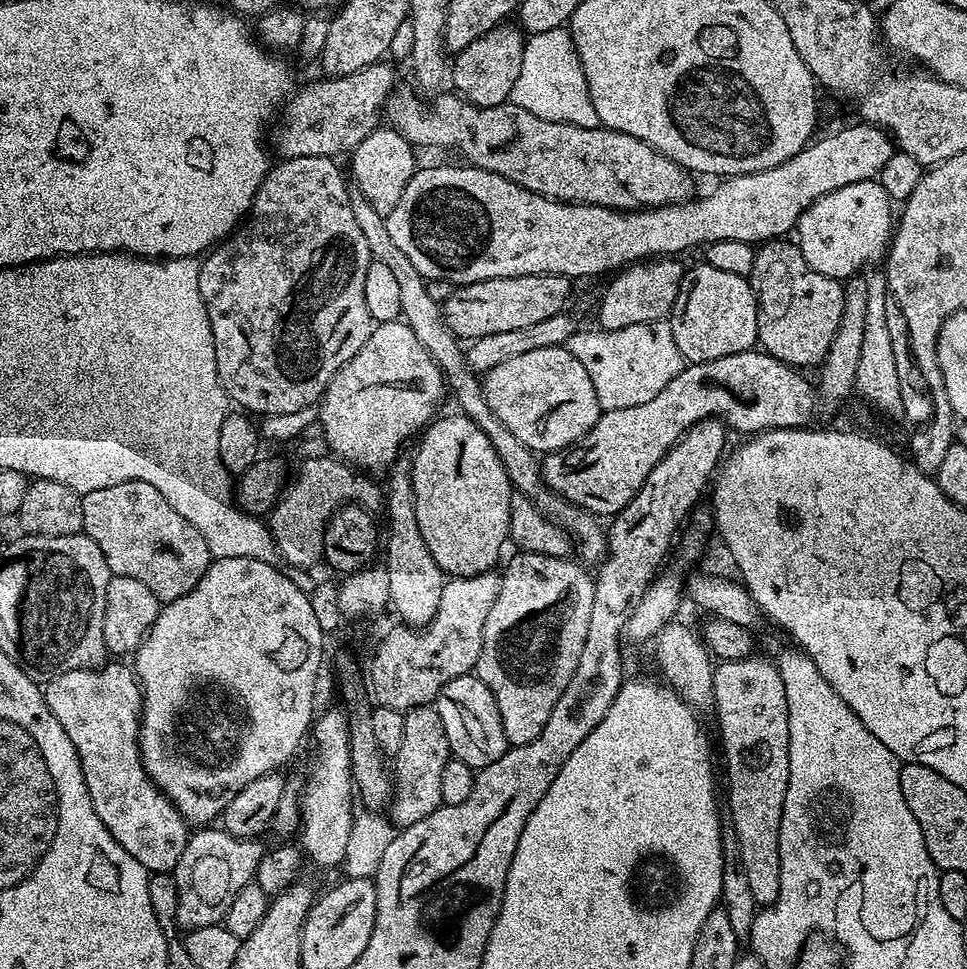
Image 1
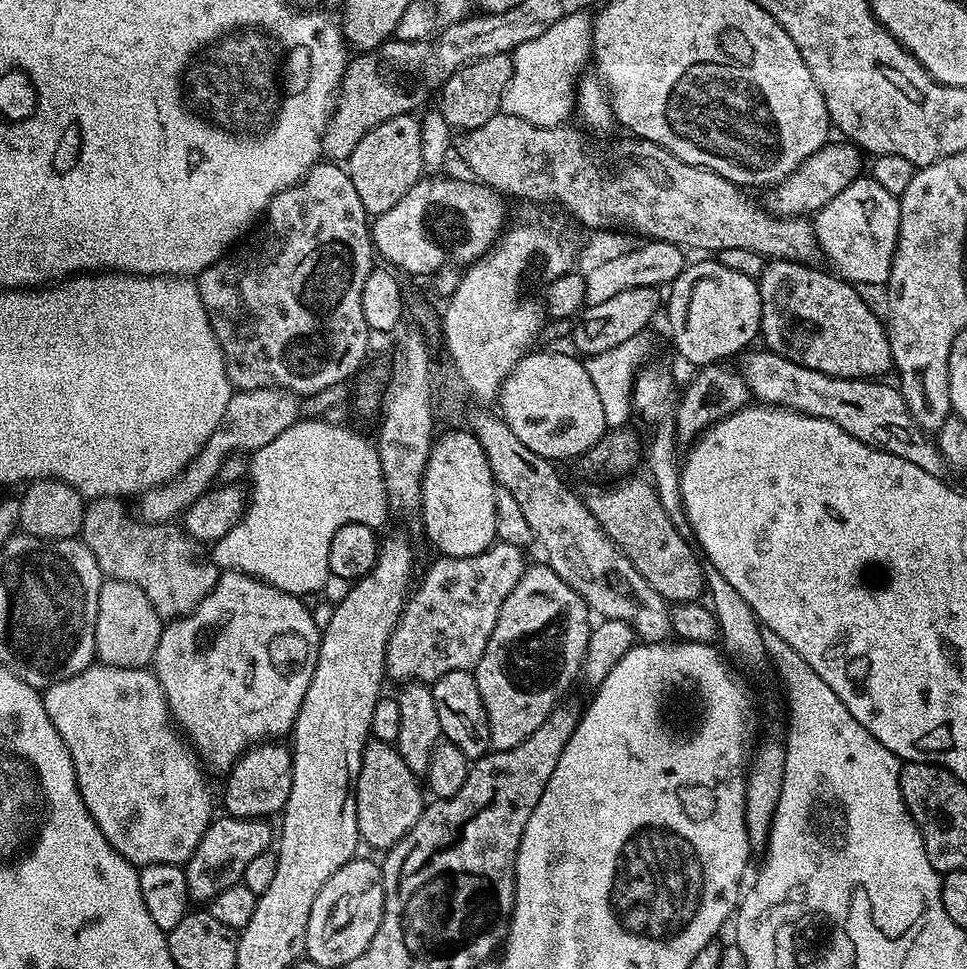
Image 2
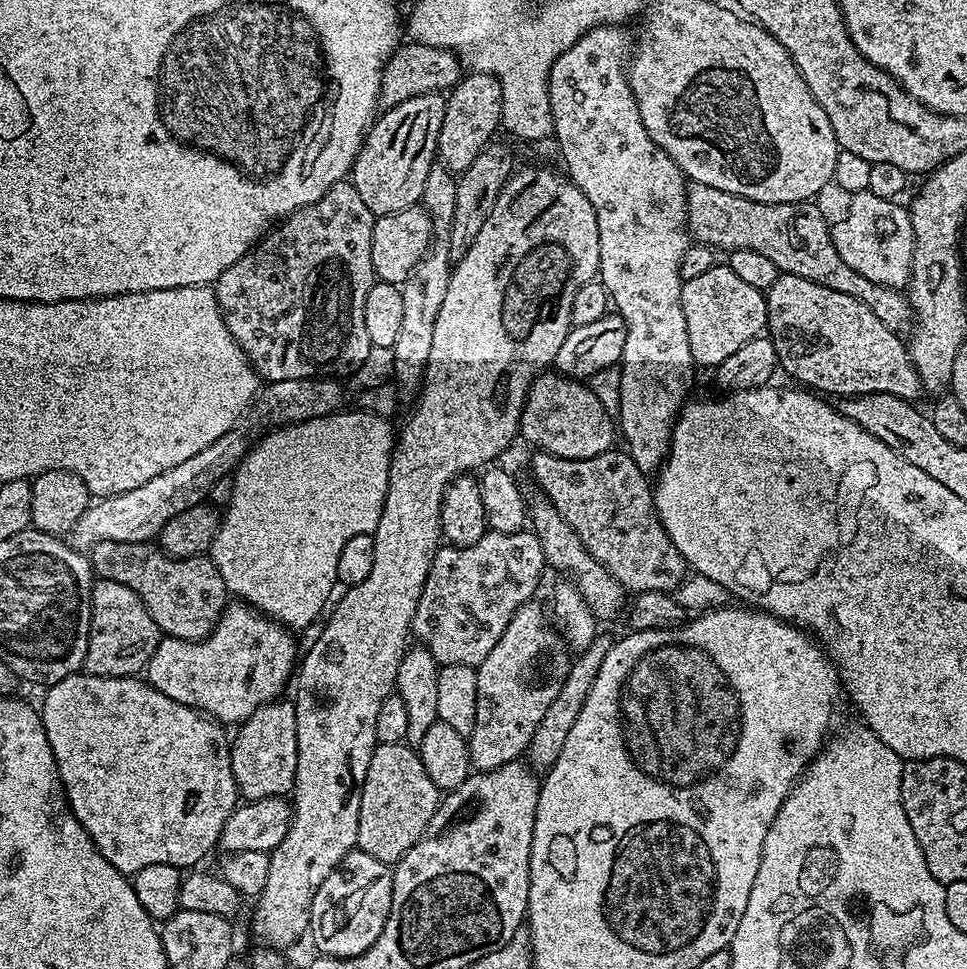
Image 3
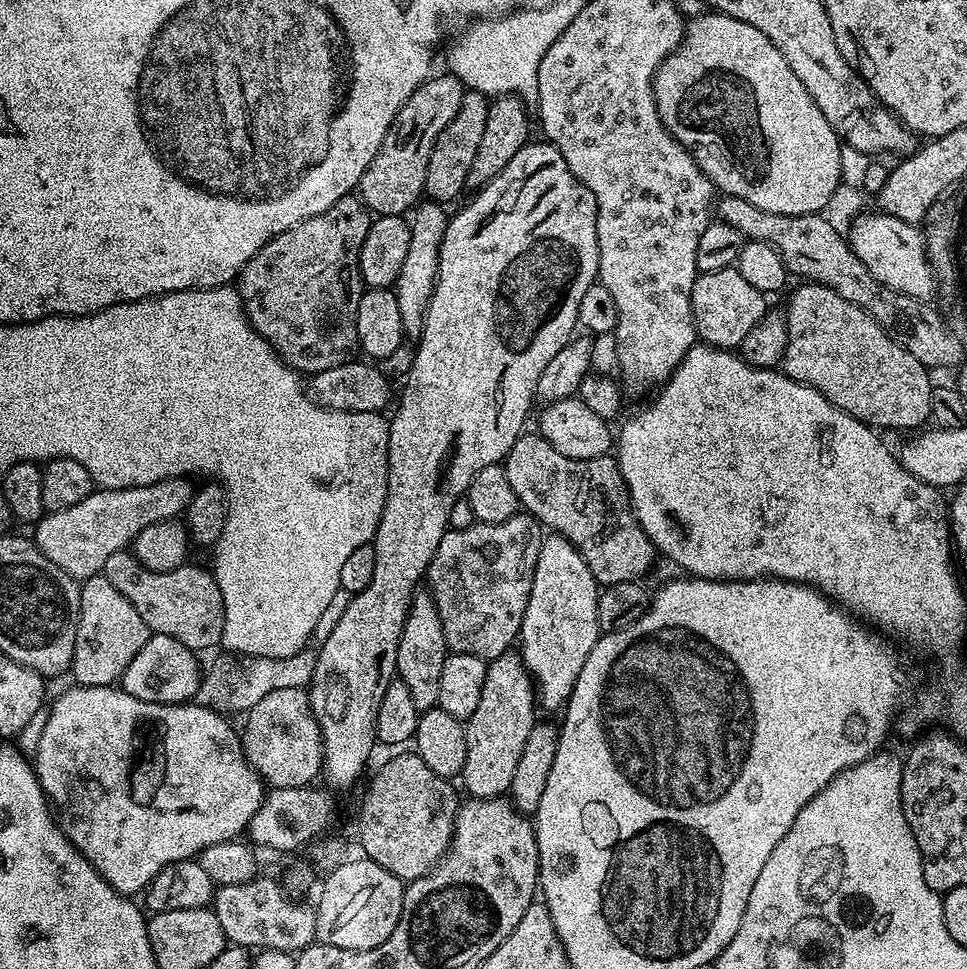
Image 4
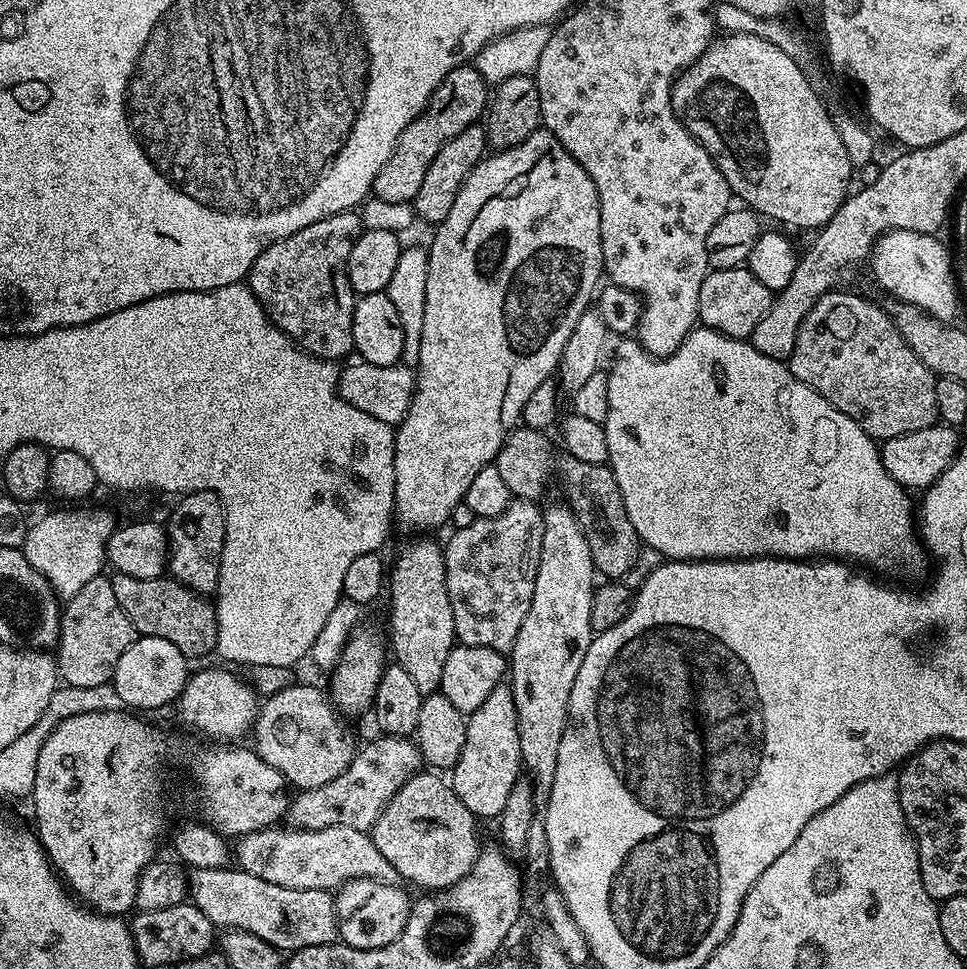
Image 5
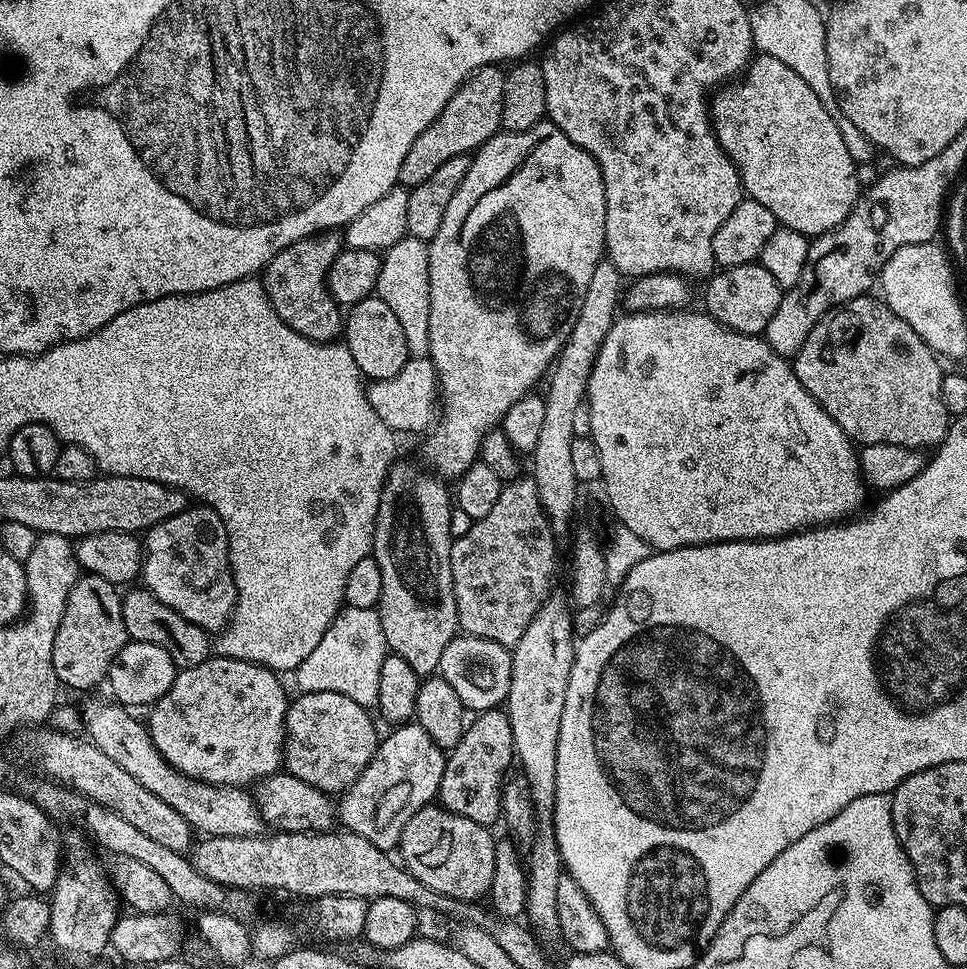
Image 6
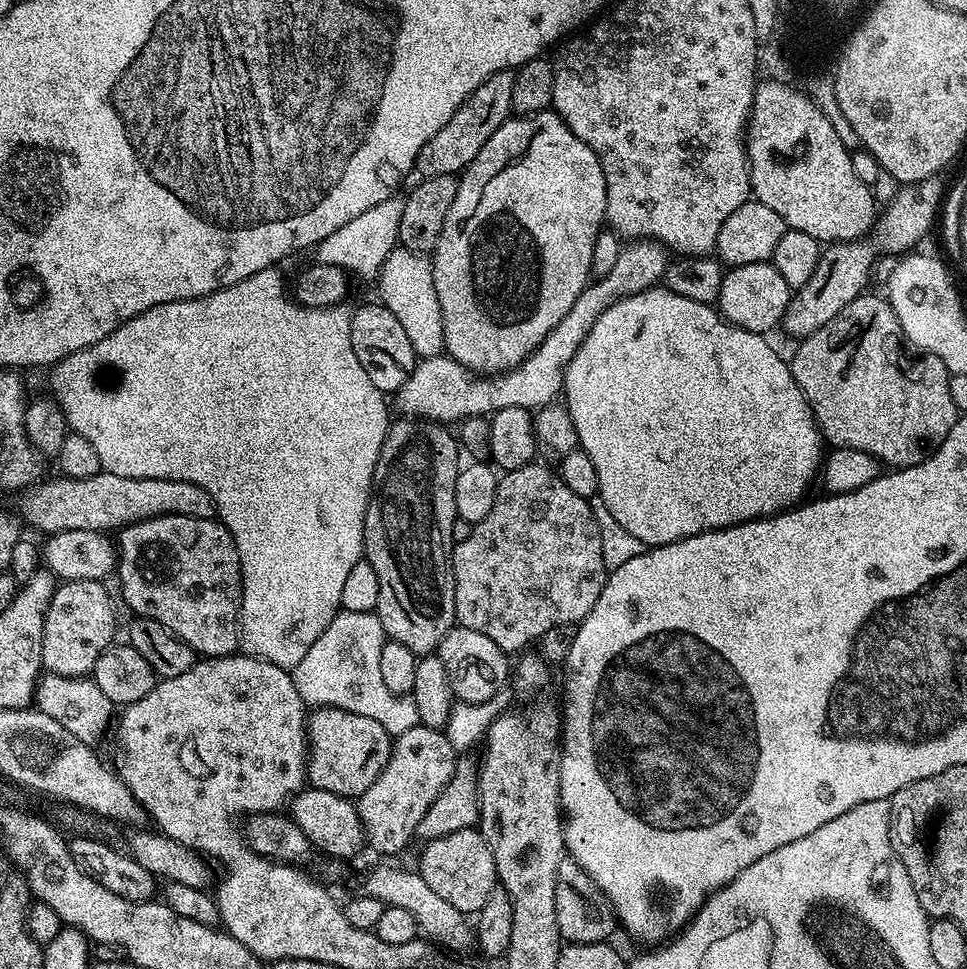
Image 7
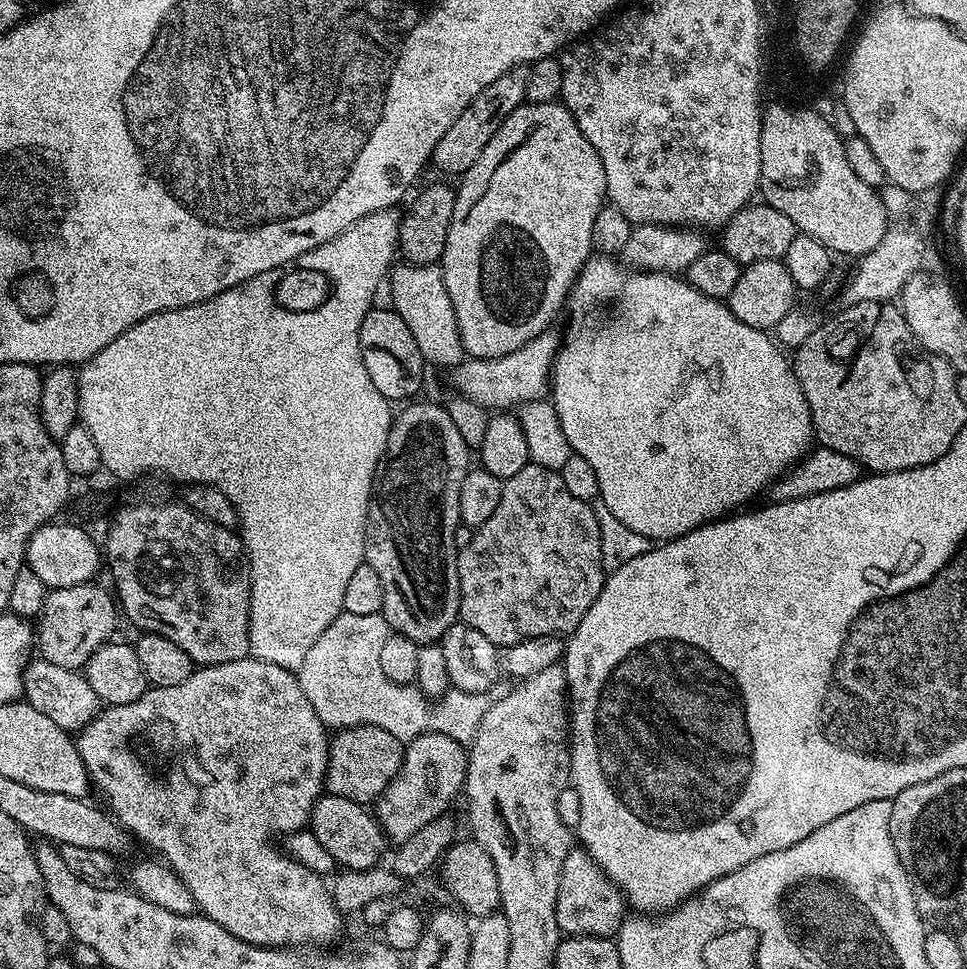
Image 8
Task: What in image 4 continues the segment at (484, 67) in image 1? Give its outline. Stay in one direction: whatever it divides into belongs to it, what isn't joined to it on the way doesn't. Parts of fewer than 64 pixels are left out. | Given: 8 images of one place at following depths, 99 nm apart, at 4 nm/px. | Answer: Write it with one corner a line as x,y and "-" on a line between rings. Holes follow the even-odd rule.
465,91
458,114
450,118
450,126
446,126
442,134
438,134
430,150
430,162
426,162
426,182
424,183
424,196
427,199
448,206
460,191
465,191
469,187
466,174
470,174
470,166
474,166
474,157
478,155
478,145
482,143
489,103
489,97
484,93

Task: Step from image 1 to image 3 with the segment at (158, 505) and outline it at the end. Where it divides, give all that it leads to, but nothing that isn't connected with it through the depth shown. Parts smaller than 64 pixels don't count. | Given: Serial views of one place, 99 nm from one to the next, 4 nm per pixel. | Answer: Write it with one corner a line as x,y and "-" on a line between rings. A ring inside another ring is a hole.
108,541
98,542
91,548
90,563
99,579
130,586
130,590
142,598
146,610
150,610
150,618
154,618
161,633
174,640
207,638
230,600
218,566
207,555
175,560
152,542

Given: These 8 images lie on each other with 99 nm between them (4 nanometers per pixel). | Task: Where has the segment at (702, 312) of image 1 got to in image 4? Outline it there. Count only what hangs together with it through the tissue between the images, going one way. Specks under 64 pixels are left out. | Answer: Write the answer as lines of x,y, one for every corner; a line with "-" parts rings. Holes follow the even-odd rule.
735,267
699,273
692,291
692,317
697,337
713,348
739,349
742,338
754,330
766,311
765,293
754,290

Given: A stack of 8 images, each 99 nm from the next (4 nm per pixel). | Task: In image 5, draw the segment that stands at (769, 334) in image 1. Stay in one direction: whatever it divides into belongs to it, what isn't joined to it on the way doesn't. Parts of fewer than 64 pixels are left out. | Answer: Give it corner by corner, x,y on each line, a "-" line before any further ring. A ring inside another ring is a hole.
833,290
818,298
812,309
804,315
796,335
796,345
786,361
794,378
806,382
806,386
822,394
822,398
842,410
842,414
854,418
854,422
858,422
858,426
862,426
862,430
866,430
866,434
877,442
937,423
934,398
937,377
922,363
918,354
910,350
881,305
879,308
852,292
840,291

